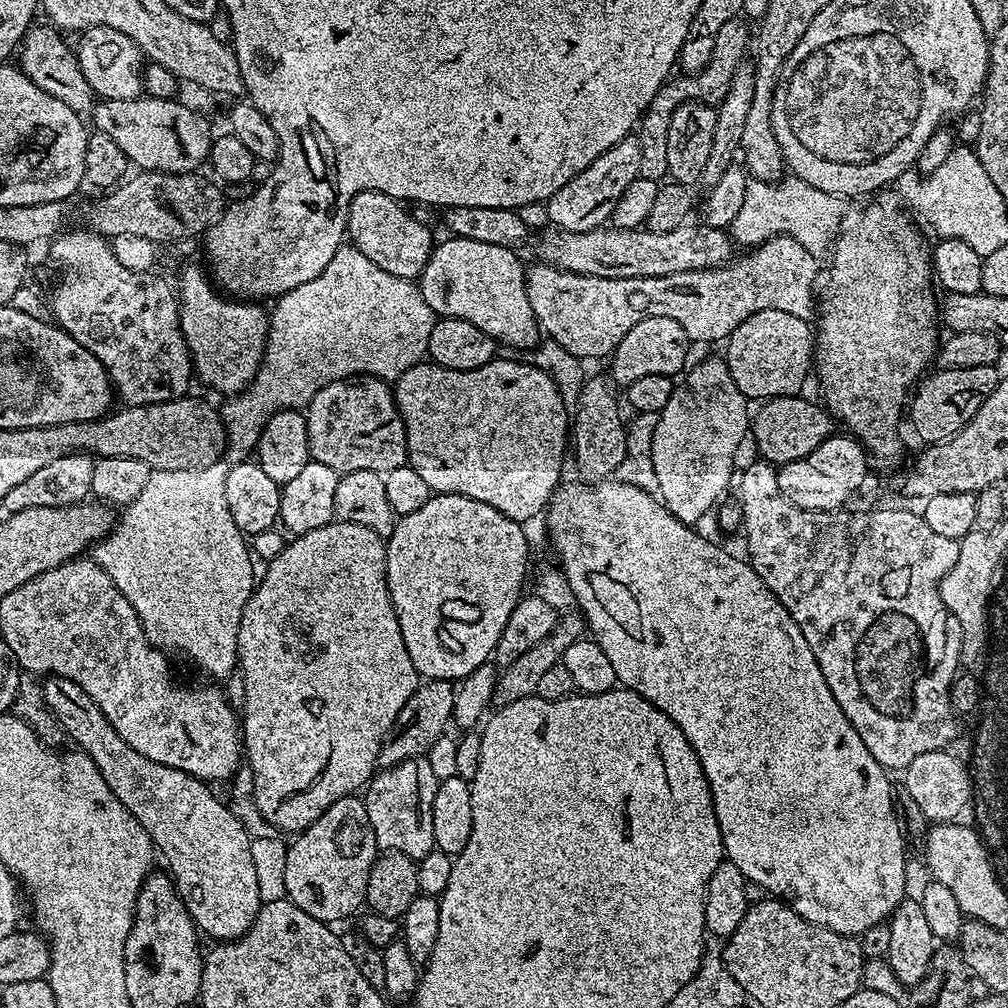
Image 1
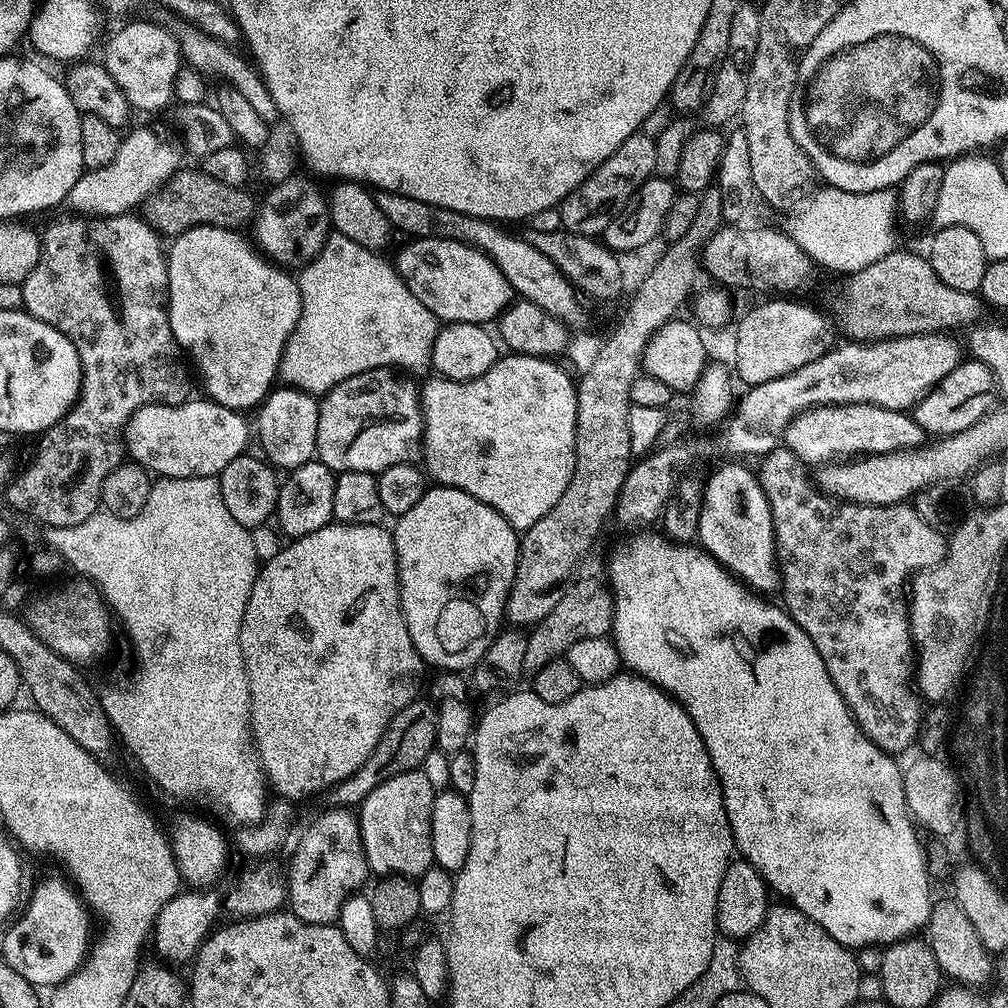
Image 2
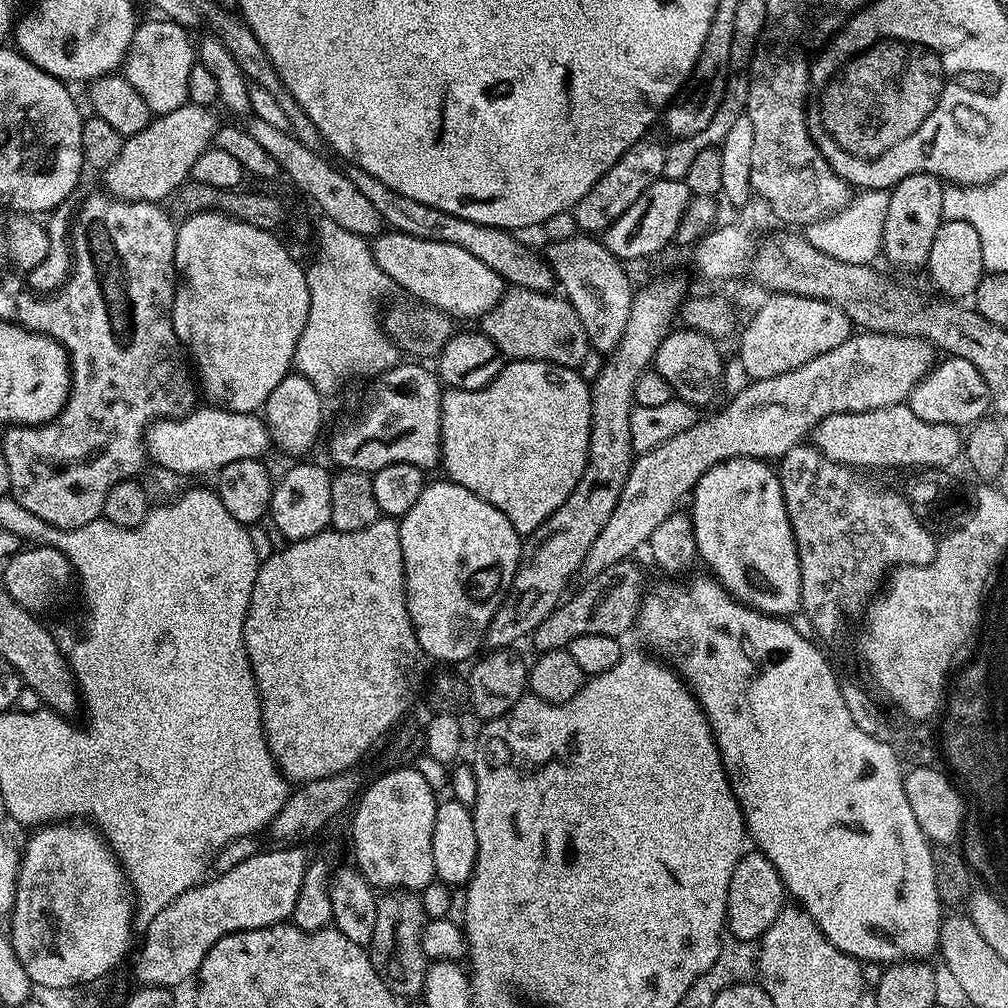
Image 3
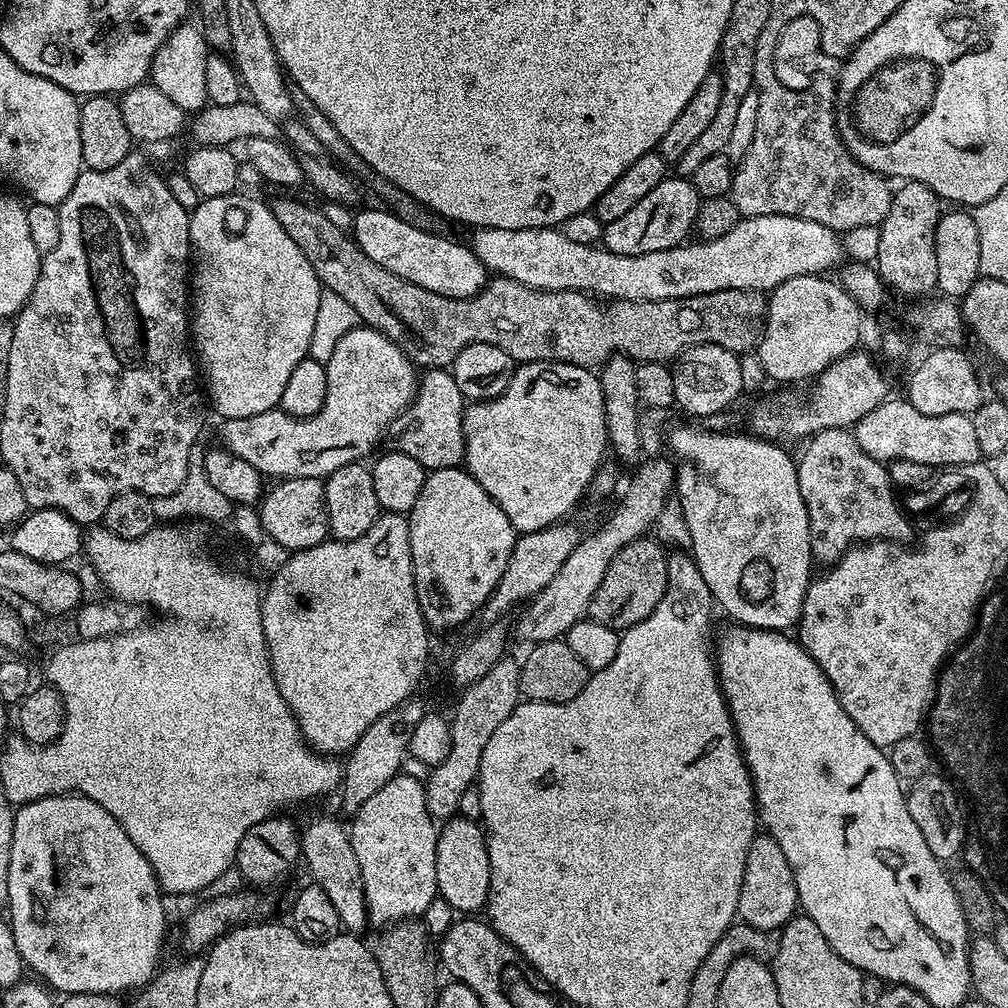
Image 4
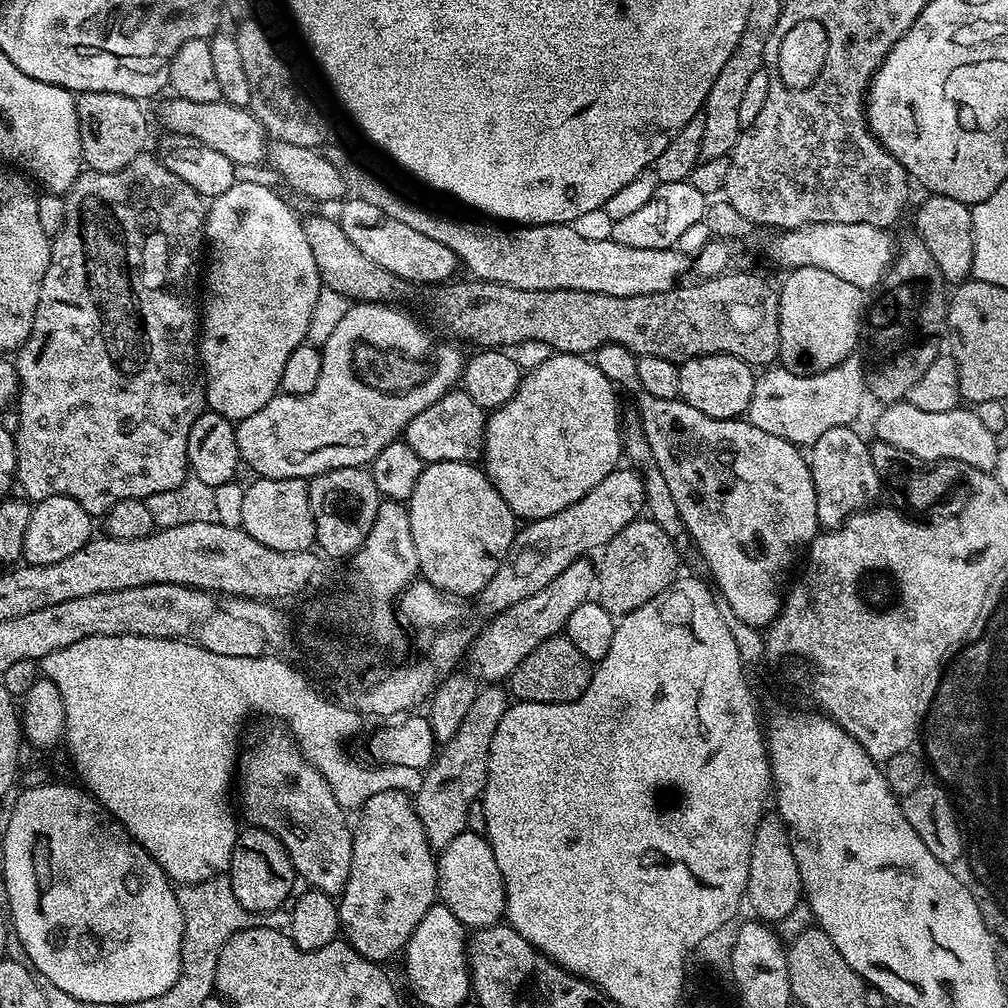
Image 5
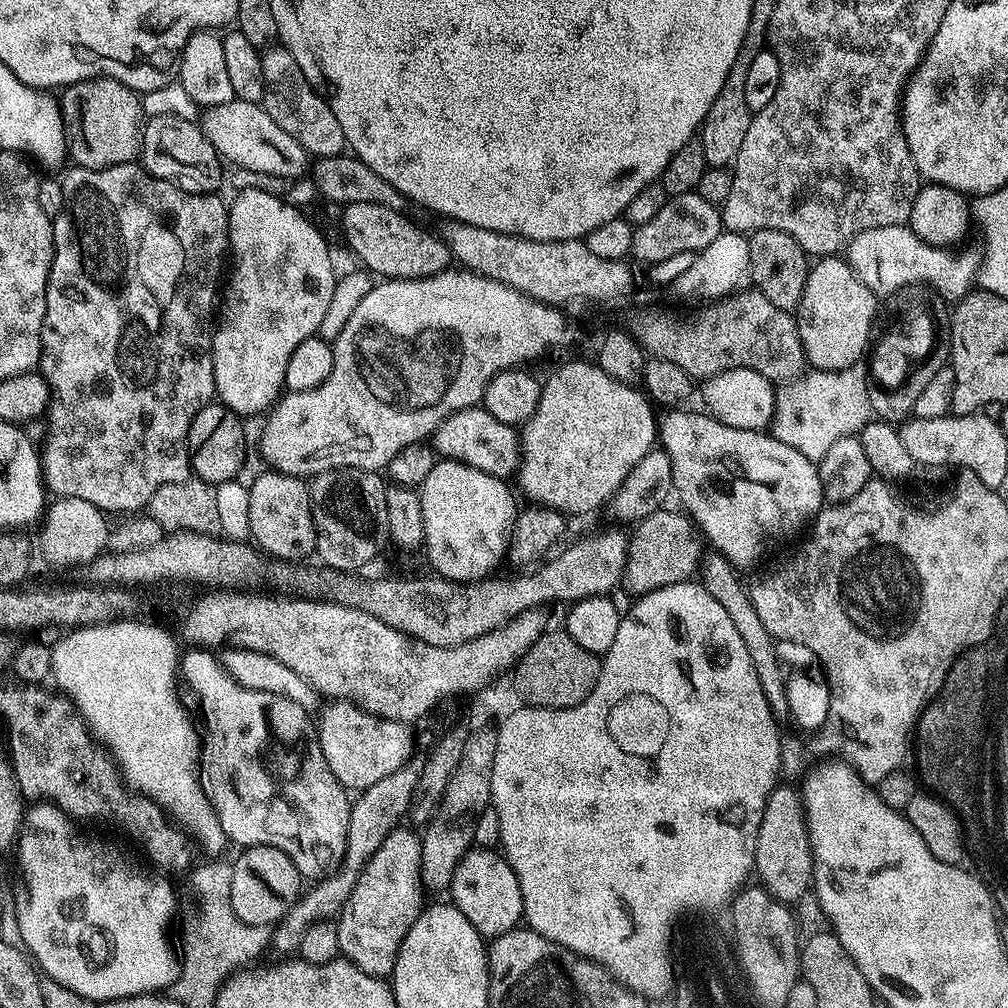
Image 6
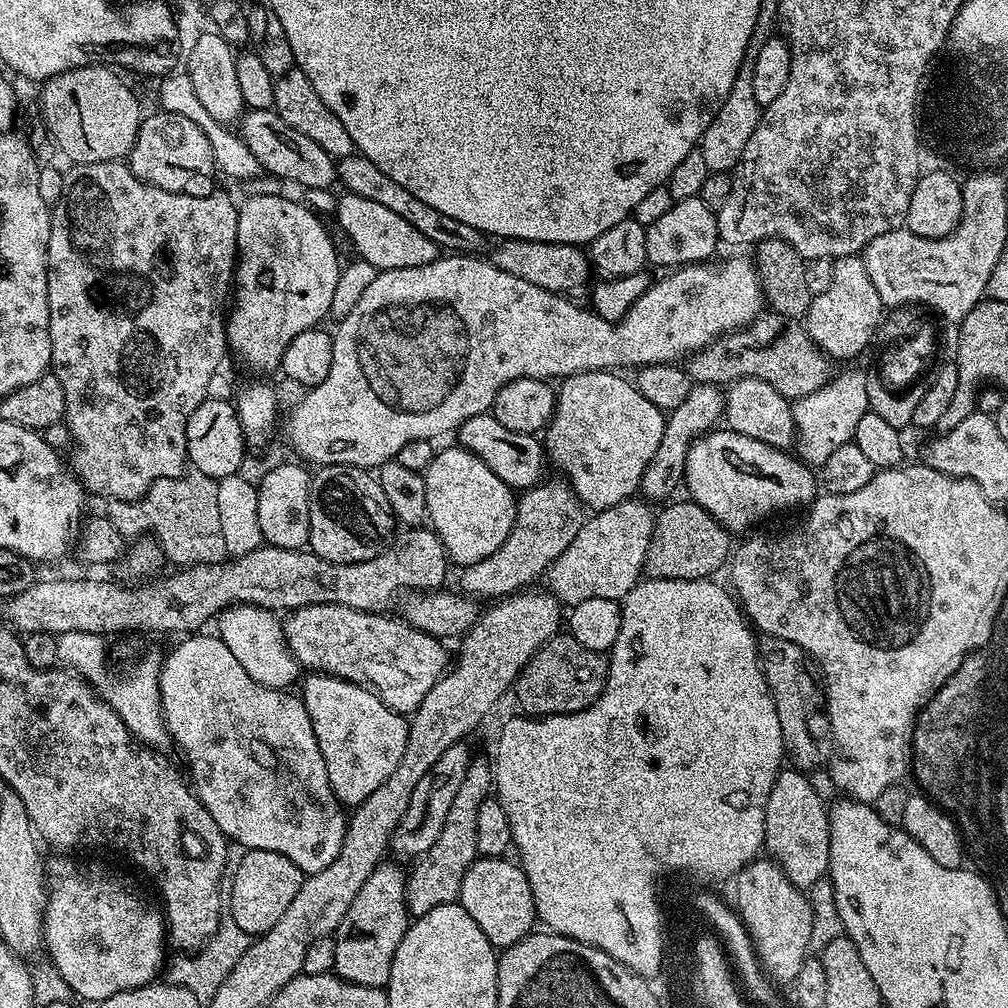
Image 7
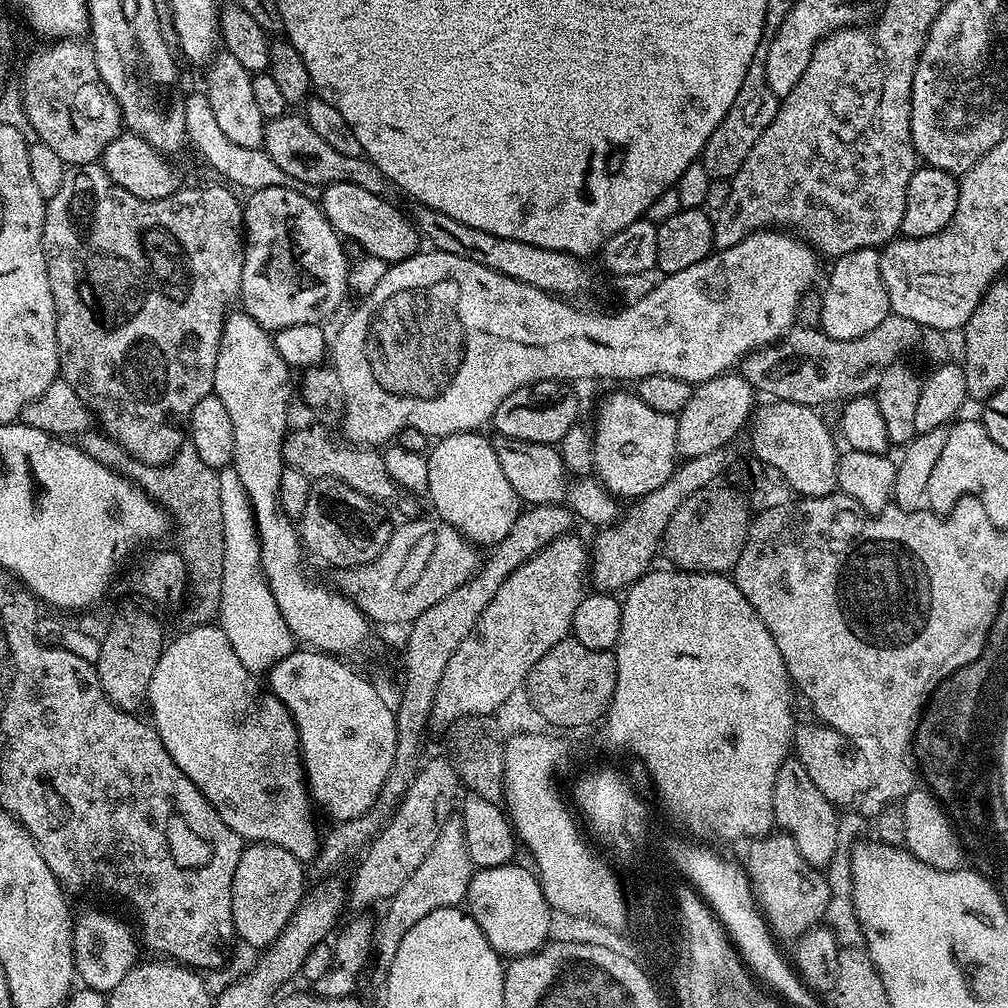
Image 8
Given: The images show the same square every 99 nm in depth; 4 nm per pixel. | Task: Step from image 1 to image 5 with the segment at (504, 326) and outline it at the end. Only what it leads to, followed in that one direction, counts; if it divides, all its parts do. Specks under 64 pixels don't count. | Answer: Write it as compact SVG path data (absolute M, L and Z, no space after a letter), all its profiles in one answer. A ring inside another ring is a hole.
M348 198L343 201L344 209L338 213L342 230L346 230L346 238L371 258L378 262L385 270L390 270L398 278L411 282L413 285L432 284L431 286L444 286L453 279L456 268L461 267L460 260L447 246L441 246L423 234L417 234L406 222L389 220L382 210L370 206L369 202L359 198Z

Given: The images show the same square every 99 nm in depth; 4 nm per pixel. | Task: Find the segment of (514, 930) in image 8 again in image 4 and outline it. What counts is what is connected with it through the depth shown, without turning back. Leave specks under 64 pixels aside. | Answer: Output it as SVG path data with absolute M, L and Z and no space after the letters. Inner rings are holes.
M459 814L443 821L436 834L436 891L457 913L476 914L488 903L490 890L490 858L484 841L484 829L475 820Z

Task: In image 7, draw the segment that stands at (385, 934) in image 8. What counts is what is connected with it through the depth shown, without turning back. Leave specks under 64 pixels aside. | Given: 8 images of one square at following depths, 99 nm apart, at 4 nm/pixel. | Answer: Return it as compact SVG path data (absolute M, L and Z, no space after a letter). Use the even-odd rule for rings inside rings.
M469 759L466 778L462 778L462 787L458 789L458 795L454 797L450 811L446 814L446 822L442 826L442 834L438 834L434 846L430 846L430 850L424 853L422 859L413 863L416 865L413 866L412 872L410 868L407 873L406 902L408 903L408 911L413 917L421 916L430 910L434 910L434 906L454 904L459 901L460 891L462 890L462 878L466 878L466 870L470 870L470 866L478 858L476 854L476 847L478 846L478 806L482 806L482 802L489 799L493 788L493 765L489 761L487 764L484 760Z

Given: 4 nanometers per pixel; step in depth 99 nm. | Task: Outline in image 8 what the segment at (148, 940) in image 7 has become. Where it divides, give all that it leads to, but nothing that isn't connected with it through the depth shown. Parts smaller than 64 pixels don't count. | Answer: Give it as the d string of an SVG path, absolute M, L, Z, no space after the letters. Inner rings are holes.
M84 912L75 917L72 930L72 953L76 959L76 975L82 981L83 987L93 988L105 994L114 990L122 978L131 968L136 967L138 957L136 957L136 944L138 948L138 936L135 931L132 932L120 920L115 920L112 916L107 916L104 912Z

